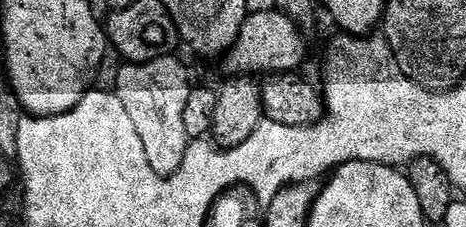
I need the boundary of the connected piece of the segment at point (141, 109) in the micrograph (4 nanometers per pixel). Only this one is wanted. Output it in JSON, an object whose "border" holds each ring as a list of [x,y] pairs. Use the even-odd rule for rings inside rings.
{"border":[[[171,55],[143,65],[123,64],[116,86],[120,103],[124,103],[136,128],[136,135],[140,135],[140,143],[144,143],[148,167],[152,167],[152,171],[161,177],[170,177],[178,170],[180,163],[184,163],[188,144],[184,131],[184,108],[192,82],[185,67],[176,58]]]}

